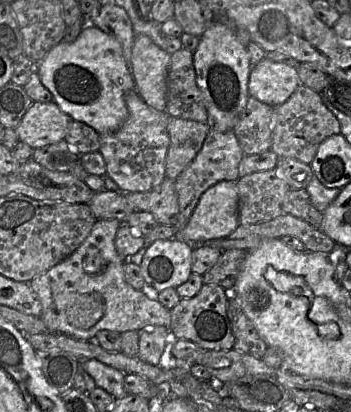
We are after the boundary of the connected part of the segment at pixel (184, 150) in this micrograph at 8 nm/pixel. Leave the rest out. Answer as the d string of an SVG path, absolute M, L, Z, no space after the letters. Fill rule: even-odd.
M170 117L166 177L176 179L194 160L210 131L210 124Z

